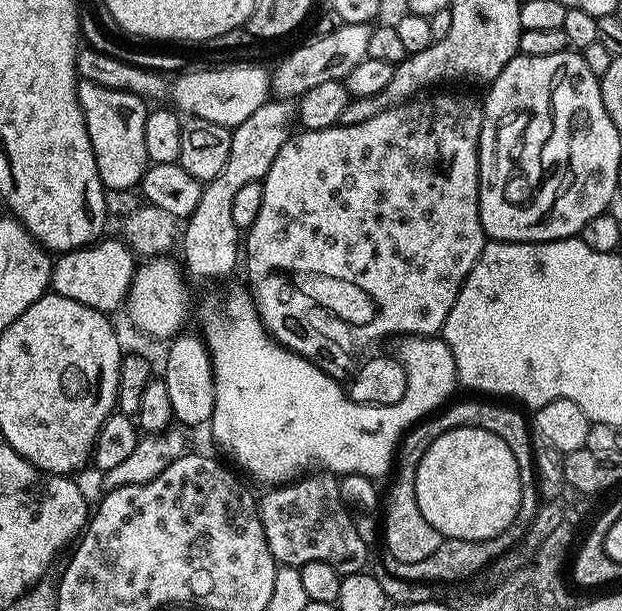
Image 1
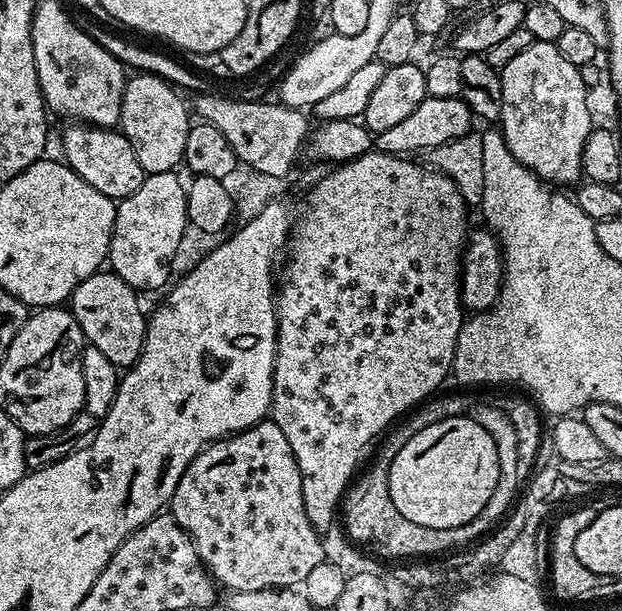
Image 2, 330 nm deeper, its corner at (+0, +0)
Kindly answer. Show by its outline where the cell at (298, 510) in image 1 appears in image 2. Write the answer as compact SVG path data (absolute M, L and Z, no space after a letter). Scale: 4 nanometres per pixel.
M265 418L253 428L225 436L203 448L182 474L170 501L170 515L182 526L196 548L201 564L217 585L242 592L303 585L306 574L324 558L323 539L306 514L302 474L286 442L286 434Z

